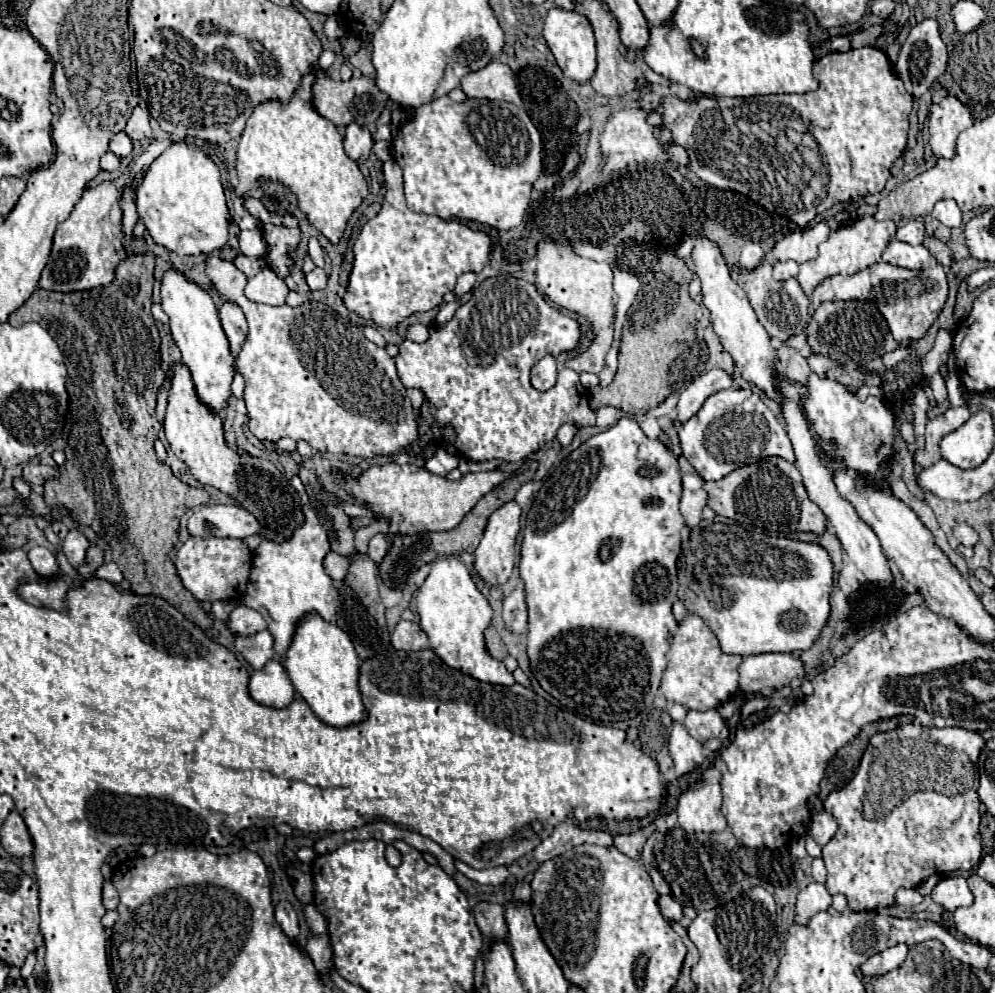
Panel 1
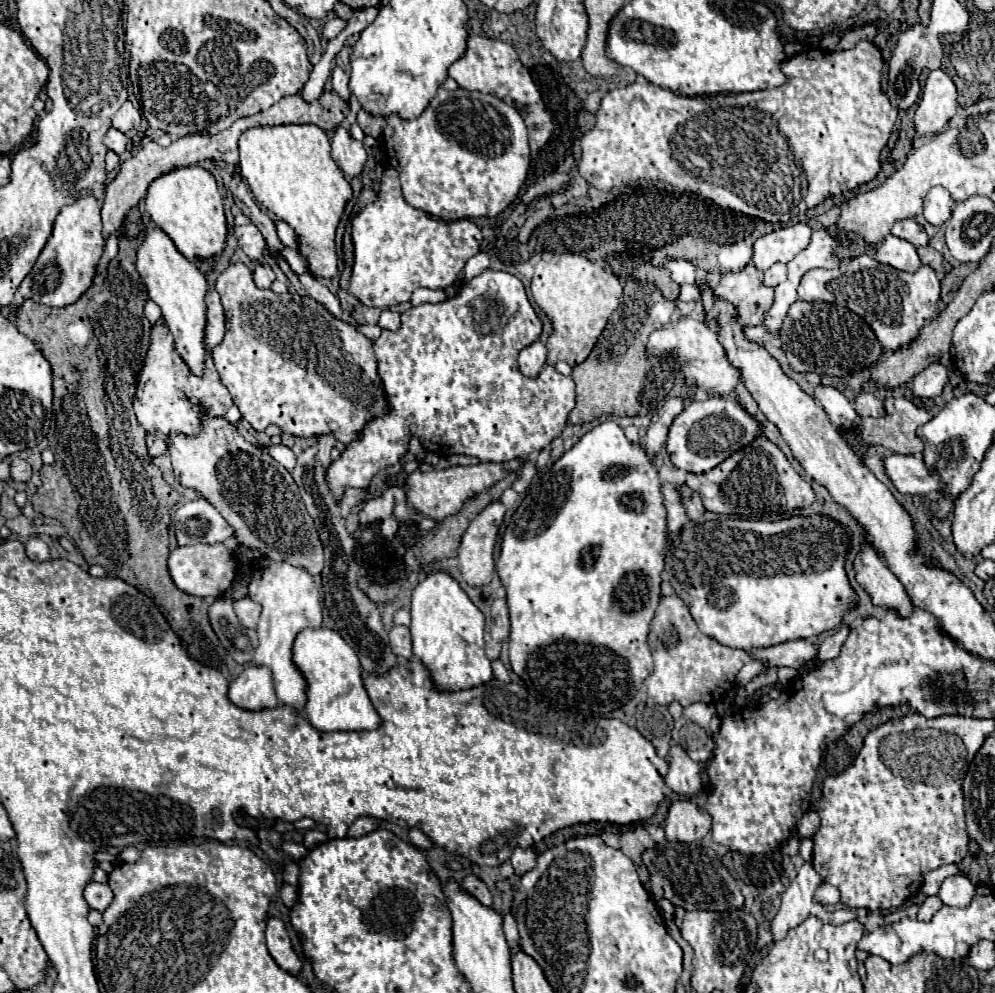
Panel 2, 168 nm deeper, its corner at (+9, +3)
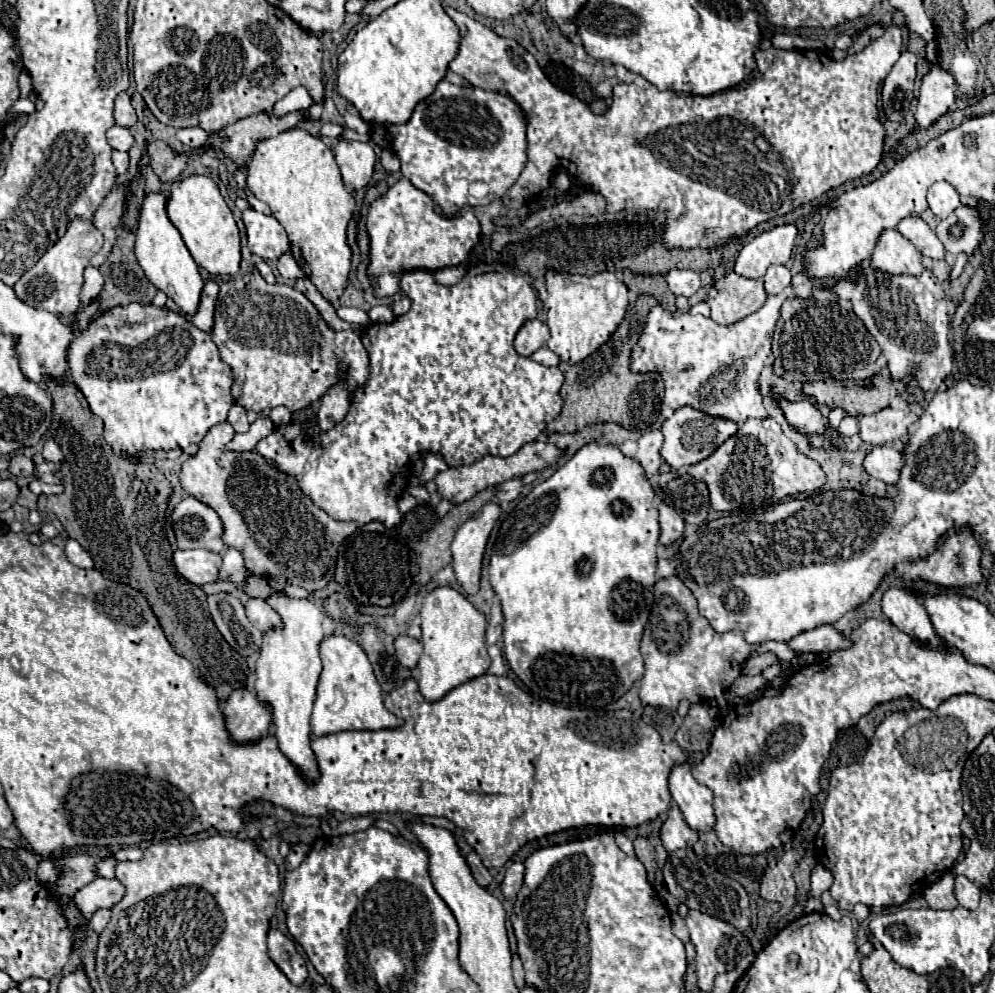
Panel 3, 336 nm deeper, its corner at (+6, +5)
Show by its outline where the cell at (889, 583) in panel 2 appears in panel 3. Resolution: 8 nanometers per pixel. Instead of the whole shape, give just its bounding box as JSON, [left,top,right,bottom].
[881,587,939,647]

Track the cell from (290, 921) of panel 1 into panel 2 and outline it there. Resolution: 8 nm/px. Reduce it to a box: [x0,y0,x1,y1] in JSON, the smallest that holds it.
[266,919,302,975]

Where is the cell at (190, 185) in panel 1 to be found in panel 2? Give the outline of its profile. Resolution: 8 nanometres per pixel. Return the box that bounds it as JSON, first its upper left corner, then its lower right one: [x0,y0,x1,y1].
[146,167,226,259]

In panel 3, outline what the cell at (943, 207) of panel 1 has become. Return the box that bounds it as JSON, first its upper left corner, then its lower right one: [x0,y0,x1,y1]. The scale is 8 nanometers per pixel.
[927,181,961,219]

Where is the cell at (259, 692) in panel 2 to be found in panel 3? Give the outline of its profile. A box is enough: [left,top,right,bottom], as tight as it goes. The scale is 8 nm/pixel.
[223,689,273,741]

